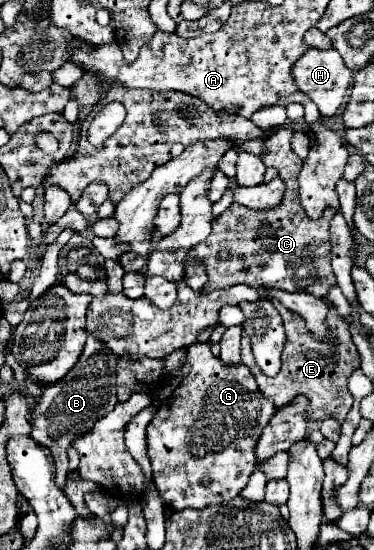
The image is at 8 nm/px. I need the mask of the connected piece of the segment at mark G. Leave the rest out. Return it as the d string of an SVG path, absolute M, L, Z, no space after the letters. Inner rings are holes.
M209 341L191 343L187 347L187 363L191 365L189 375L173 391L173 397L161 403L147 427L147 455L153 467L153 481L169 509L205 509L205 505L221 505L237 497L257 465L255 447L261 431L277 411L273 401L267 401L257 389L249 367L245 363L225 365L211 353Z

